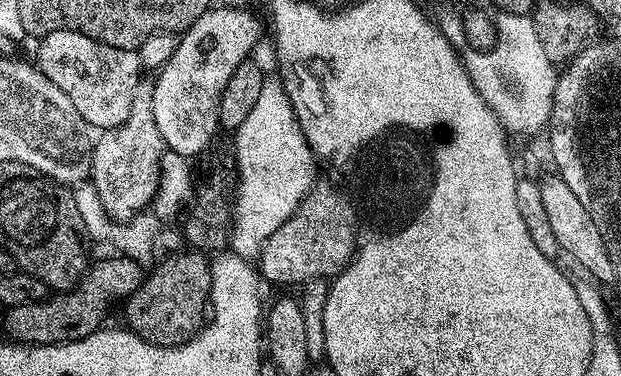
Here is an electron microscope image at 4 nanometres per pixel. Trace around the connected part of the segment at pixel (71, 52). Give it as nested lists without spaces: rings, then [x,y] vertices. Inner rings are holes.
[[[78,31],[47,33],[38,43],[36,66],[71,97],[71,105],[94,129],[119,128],[127,121],[131,105],[138,102],[137,86],[143,76],[141,56],[136,50],[112,47]]]

